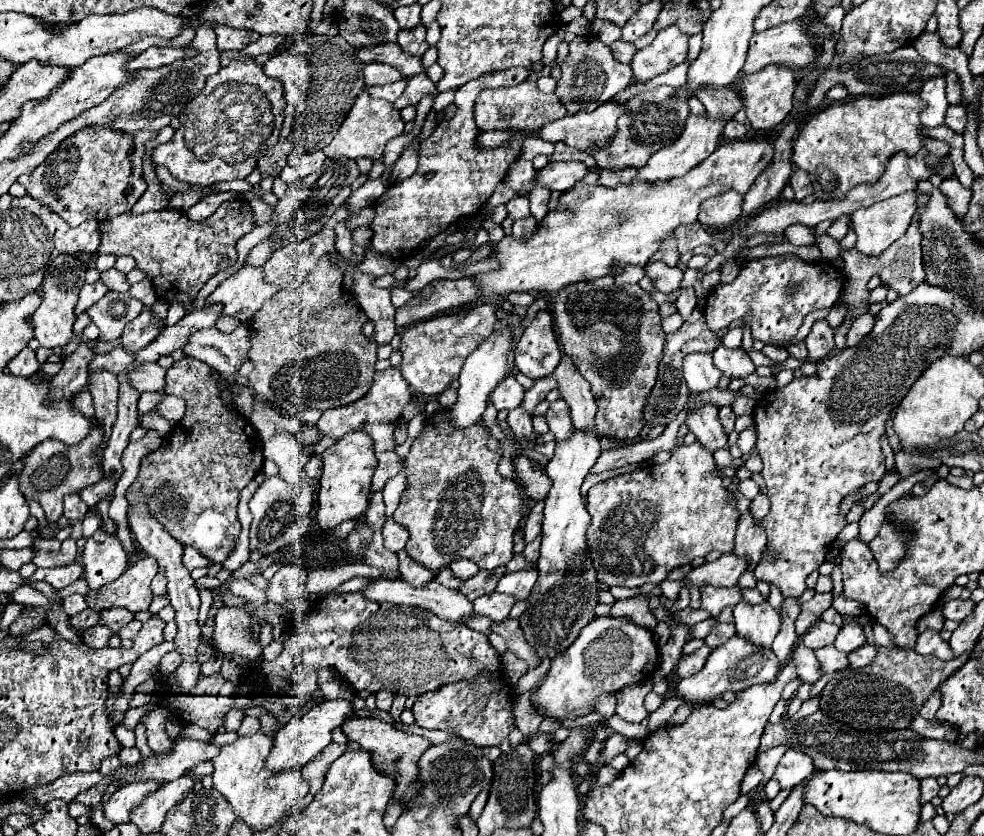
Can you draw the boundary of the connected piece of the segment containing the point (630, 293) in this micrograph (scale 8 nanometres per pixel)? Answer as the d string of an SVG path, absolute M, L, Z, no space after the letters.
M610 275L594 281L580 281L564 287L554 299L554 321L564 353L576 359L580 373L590 381L596 399L596 431L600 435L612 435L616 439L634 439L644 427L644 407L648 395L656 383L658 363L662 359L666 333L662 331L662 317L658 303L642 291L638 285L614 285Z

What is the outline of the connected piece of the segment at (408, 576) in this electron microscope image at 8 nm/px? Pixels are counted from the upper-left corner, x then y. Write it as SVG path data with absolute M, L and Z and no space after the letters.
M400 551L398 559L400 559L400 565L398 565L400 575L412 587L424 587L426 583L430 583L434 579L434 571L428 571L426 567L420 567L420 563L416 563L414 559L410 559L406 555L406 551Z

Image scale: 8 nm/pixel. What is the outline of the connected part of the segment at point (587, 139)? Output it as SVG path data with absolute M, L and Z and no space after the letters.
M610 101L592 113L580 111L580 115L566 115L554 123L546 123L538 131L522 131L522 139L538 137L550 143L562 141L568 147L594 153L596 145L602 147L616 133L616 119L622 113L624 105Z

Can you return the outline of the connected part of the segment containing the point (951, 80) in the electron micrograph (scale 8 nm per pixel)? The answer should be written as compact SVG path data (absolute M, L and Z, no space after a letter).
M946 73L946 99L952 105L958 105L962 101L962 87L960 87L960 79L956 73Z

